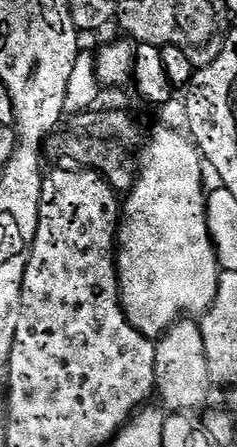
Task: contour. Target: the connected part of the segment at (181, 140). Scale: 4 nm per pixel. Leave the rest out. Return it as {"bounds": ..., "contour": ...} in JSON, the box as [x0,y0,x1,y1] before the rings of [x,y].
{"bounds":[115,127,219,341],"contour":[[[169,127],[159,128],[146,145],[141,163],[139,159],[139,174],[119,216],[115,262],[121,308],[129,324],[154,341],[178,319],[201,317],[216,297],[219,264],[205,217],[207,187],[201,184],[201,167],[203,156],[188,134],[180,135]]]}

